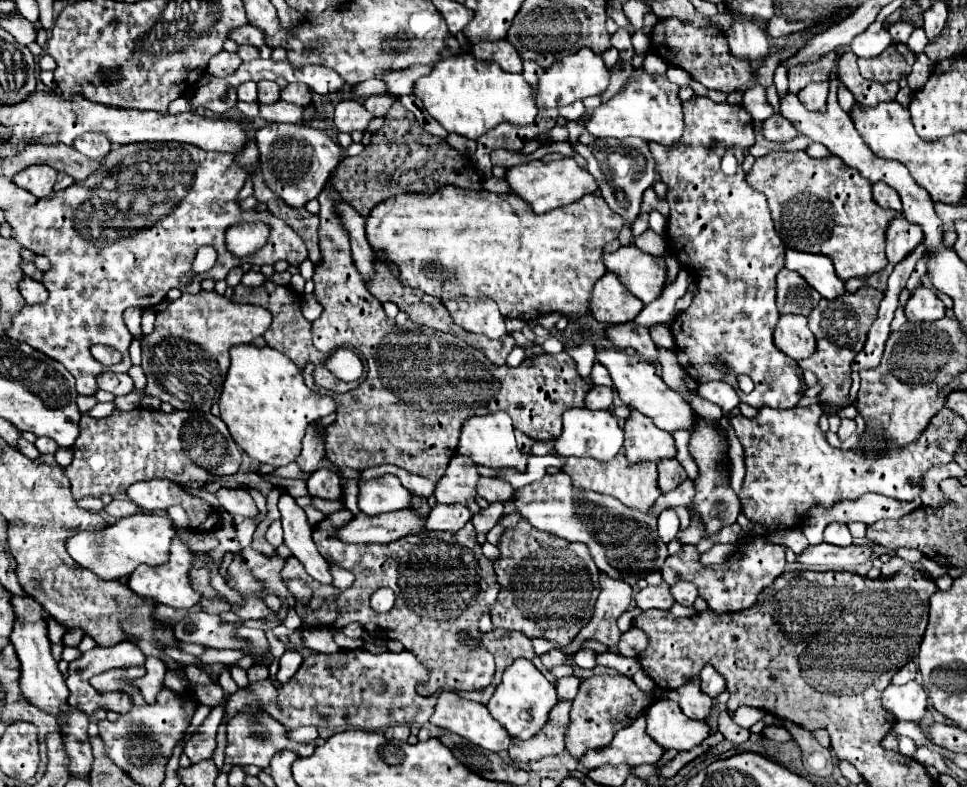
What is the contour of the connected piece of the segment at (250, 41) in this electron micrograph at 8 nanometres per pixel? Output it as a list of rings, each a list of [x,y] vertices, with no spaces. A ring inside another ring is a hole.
[[[250,25],[236,27],[234,31],[230,31],[228,39],[236,41],[238,45],[254,45],[254,47],[260,47],[260,45],[266,43],[266,41],[262,39],[262,33],[260,33],[256,27],[250,27]]]

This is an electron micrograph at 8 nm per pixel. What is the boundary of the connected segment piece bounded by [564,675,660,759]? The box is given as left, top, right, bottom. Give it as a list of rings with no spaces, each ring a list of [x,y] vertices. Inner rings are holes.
[[[594,675],[588,679],[582,679],[578,695],[572,701],[570,709],[570,723],[564,733],[564,745],[566,751],[580,759],[588,749],[602,749],[610,745],[616,731],[628,727],[634,723],[634,719],[650,707],[654,701],[658,701],[660,693],[644,693],[630,677],[626,675]]]

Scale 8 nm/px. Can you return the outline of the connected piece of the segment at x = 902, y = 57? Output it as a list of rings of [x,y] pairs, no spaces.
[[[892,45],[874,59],[858,59],[858,67],[864,79],[876,83],[890,83],[904,79],[914,65],[914,53],[908,45]]]

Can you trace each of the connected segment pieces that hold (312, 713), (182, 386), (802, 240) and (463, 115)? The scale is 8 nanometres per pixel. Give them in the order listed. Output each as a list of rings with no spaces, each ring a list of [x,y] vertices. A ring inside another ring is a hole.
[[[364,649],[338,653],[312,653],[288,683],[278,689],[276,701],[258,703],[266,713],[290,729],[302,725],[384,731],[392,723],[424,725],[434,713],[434,697],[416,693],[416,685],[426,679],[426,669],[410,651],[370,653]]]
[[[200,291],[198,295],[184,293],[178,301],[172,301],[164,311],[156,315],[154,331],[142,339],[142,369],[148,379],[146,395],[158,397],[160,401],[170,403],[174,409],[208,413],[210,407],[220,399],[222,383],[230,367],[230,347],[244,345],[256,337],[262,337],[266,327],[270,327],[270,311],[264,307],[238,305],[214,291]],[[178,339],[186,339],[186,343],[194,343],[194,347],[174,347]]]
[[[804,151],[770,153],[756,159],[746,181],[768,197],[782,243],[796,251],[828,255],[842,281],[878,273],[888,265],[884,253],[886,229],[898,217],[898,211],[878,207],[872,199],[872,183],[846,167],[836,155],[812,159]]]
[[[472,53],[438,61],[430,75],[418,79],[414,91],[416,97],[422,99],[430,117],[434,117],[448,133],[466,139],[478,139],[500,123],[518,127],[530,125],[538,113],[532,99],[532,87],[522,75],[506,73],[494,63],[478,63]]]

